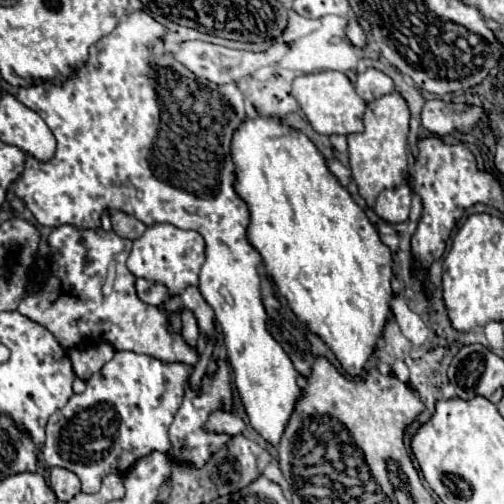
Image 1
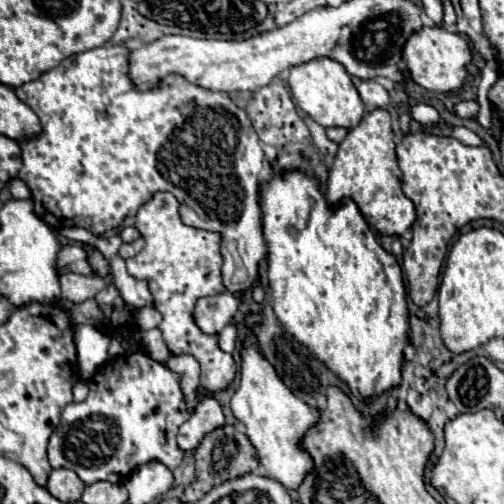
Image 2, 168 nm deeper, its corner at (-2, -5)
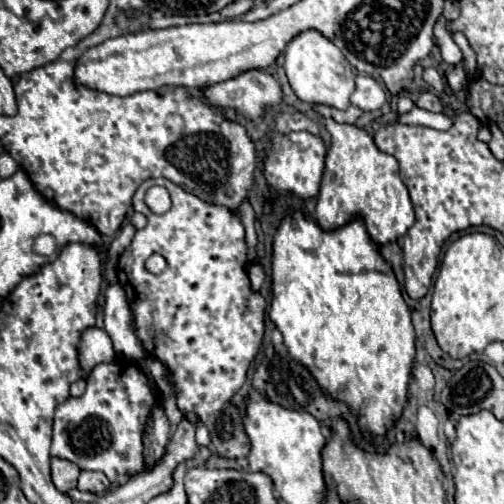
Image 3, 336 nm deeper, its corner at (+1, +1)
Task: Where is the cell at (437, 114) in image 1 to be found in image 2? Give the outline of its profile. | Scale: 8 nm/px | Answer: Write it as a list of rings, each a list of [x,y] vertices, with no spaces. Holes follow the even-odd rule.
[[[424,103],[414,105],[414,107],[410,109],[410,113],[412,113],[412,117],[414,117],[418,123],[422,123],[422,125],[438,123],[438,111],[436,111],[434,107],[430,107],[430,105],[424,105]]]

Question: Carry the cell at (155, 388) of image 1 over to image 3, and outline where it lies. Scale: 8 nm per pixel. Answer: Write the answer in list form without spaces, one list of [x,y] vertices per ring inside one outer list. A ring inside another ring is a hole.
[[[121,361],[97,365],[87,375],[85,393],[55,409],[51,457],[67,459],[83,471],[101,471],[113,485],[125,485],[143,469],[143,433],[157,397],[149,373],[127,371]]]

